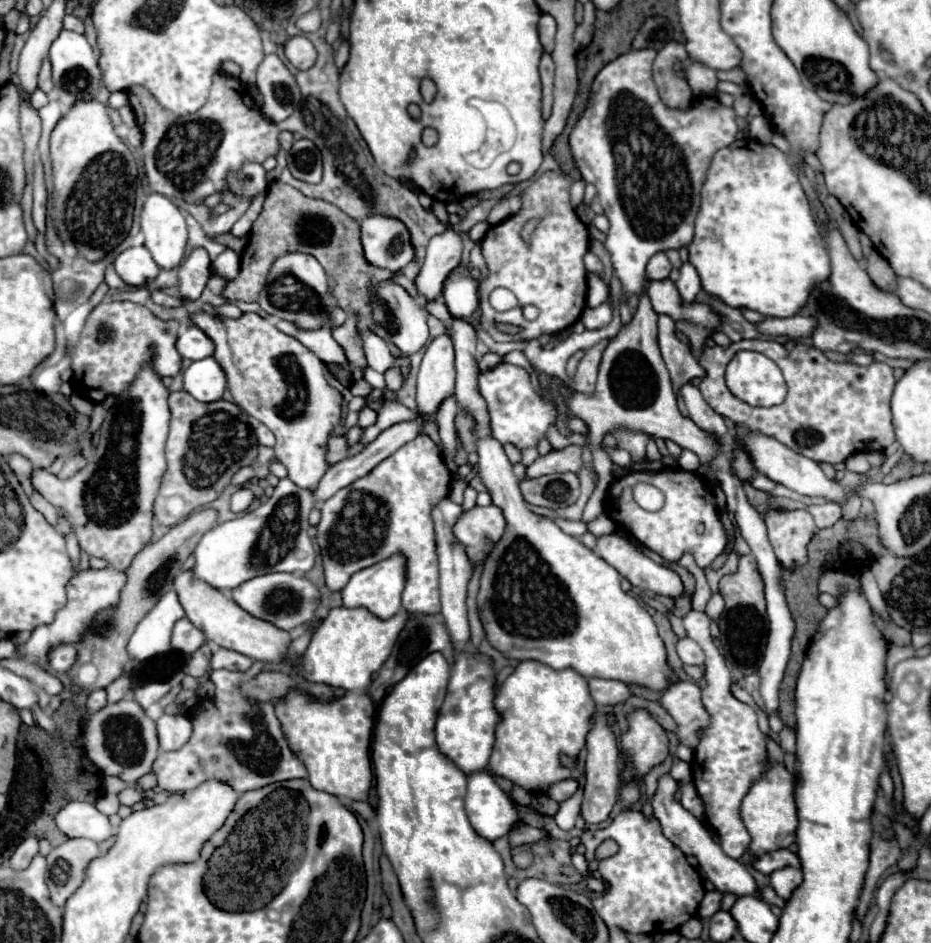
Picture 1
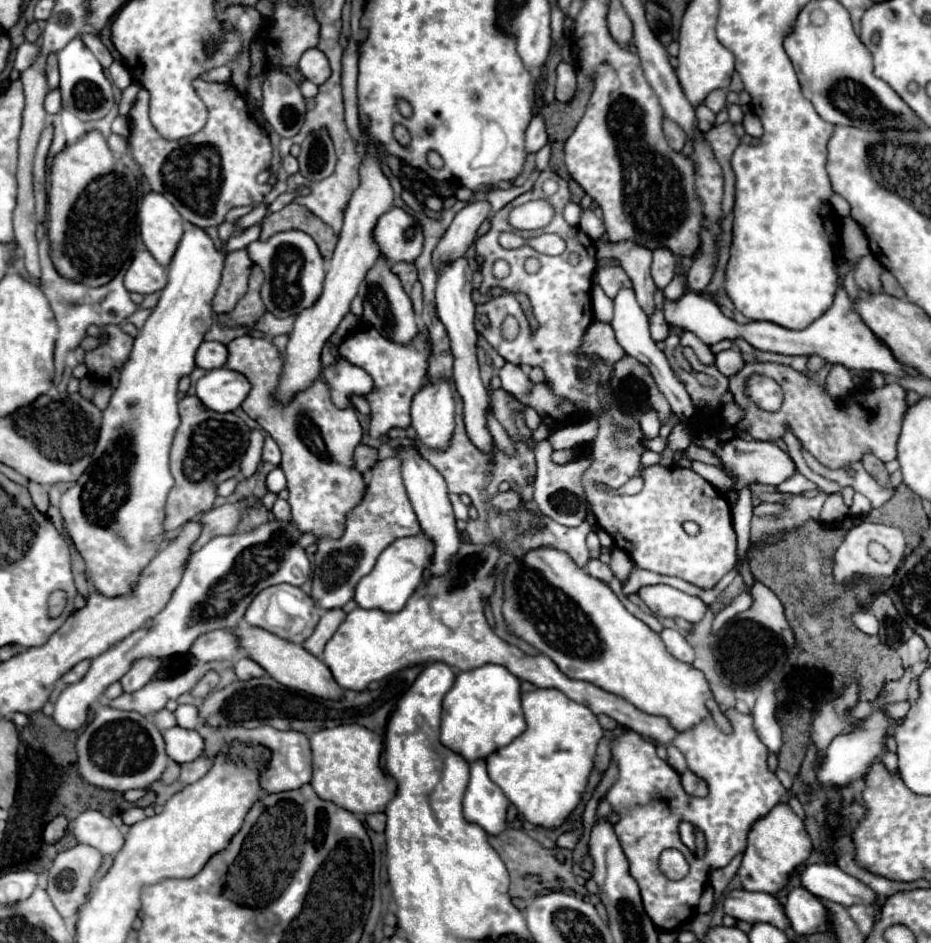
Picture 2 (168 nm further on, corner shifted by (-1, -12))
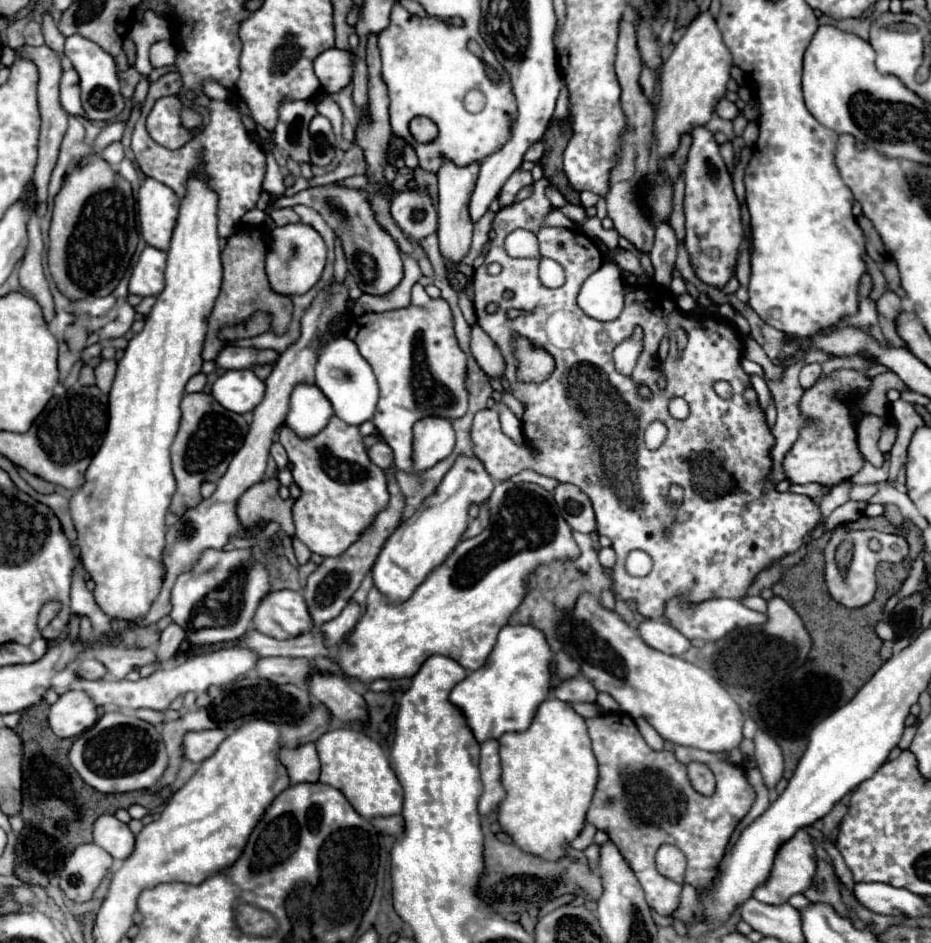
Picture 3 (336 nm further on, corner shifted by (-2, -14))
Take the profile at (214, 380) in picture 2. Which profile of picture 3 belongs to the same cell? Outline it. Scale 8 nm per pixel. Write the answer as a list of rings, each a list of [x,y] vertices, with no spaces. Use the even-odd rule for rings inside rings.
[[[252,369],[226,371],[212,385],[214,399],[234,413],[248,413],[264,399],[266,385]]]

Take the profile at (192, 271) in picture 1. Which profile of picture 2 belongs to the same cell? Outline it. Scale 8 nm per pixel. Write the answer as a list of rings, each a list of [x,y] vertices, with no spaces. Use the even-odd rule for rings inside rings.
[[[189,227],[167,267],[169,283],[161,291],[161,299],[147,319],[145,327],[137,333],[135,345],[129,361],[125,363],[119,387],[115,389],[109,407],[103,411],[101,431],[97,447],[93,453],[95,469],[83,473],[83,481],[77,481],[71,489],[61,495],[59,511],[69,529],[69,535],[85,559],[87,571],[95,589],[107,597],[125,595],[131,591],[131,583],[149,565],[157,553],[157,513],[159,513],[159,549],[163,545],[163,519],[165,519],[165,499],[173,487],[173,477],[169,473],[169,449],[179,427],[177,413],[177,381],[195,369],[195,351],[209,331],[213,321],[211,299],[221,279],[225,257],[215,249],[209,235],[199,227]]]

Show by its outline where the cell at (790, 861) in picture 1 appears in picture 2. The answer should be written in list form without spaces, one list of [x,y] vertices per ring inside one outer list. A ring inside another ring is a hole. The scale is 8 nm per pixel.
[[[831,863],[805,865],[799,873],[799,879],[801,885],[815,897],[841,903],[843,907],[875,901],[875,893],[867,885],[859,883],[855,877],[843,873],[837,865]]]

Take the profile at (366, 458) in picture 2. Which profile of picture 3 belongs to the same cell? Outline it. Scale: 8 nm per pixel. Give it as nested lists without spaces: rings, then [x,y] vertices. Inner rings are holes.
[[[378,441],[376,445],[372,445],[368,449],[368,455],[382,469],[390,469],[394,465],[394,453],[386,441]]]

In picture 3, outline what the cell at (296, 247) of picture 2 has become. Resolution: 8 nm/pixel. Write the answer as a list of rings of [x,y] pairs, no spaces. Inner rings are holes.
[[[294,223],[294,225],[276,227],[272,231],[272,249],[266,257],[266,273],[276,293],[290,297],[306,293],[318,283],[324,265],[326,265],[326,245],[314,227],[306,223]]]

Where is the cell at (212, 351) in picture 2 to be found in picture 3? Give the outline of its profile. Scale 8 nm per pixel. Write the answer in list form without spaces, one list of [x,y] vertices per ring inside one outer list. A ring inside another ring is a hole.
[[[228,345],[216,357],[216,365],[222,369],[250,369],[254,365],[274,363],[278,359],[278,351],[274,349],[254,349],[254,347],[236,347]]]

